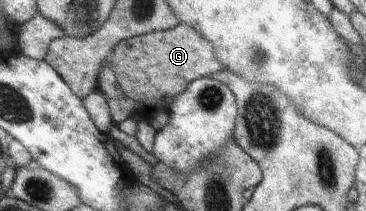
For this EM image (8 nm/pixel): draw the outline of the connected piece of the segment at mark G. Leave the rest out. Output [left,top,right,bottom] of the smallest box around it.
[108,24,225,116]

